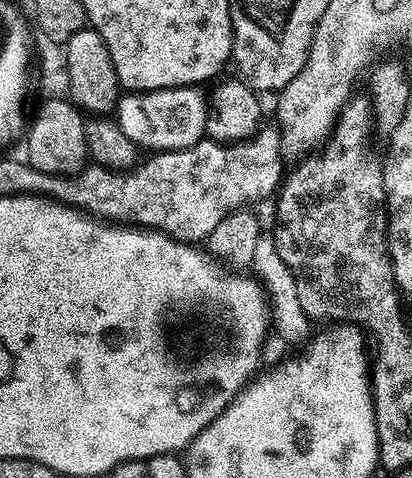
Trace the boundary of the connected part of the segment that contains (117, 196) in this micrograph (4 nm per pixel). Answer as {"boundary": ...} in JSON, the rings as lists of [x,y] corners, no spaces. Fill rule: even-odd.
{"boundary":[[[275,125],[259,127],[250,139],[235,143],[215,142],[209,138],[197,141],[188,149],[155,153],[150,159],[139,161],[125,168],[87,163],[75,174],[61,179],[59,201],[71,205],[93,217],[114,224],[135,225],[159,230],[180,241],[199,242],[222,222],[228,214],[272,195],[279,189],[284,176],[284,160],[281,154],[280,131]]]}

